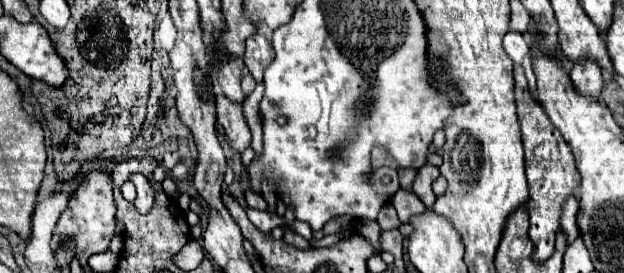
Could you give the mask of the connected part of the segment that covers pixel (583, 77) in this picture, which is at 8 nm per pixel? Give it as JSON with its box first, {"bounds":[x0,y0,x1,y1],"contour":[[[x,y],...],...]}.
{"bounds":[570,60,604,96],"contour":[[[590,60],[576,62],[570,70],[570,78],[572,78],[576,90],[586,96],[598,96],[604,86],[602,70],[598,70],[598,66],[594,66],[594,62],[590,62]]]}

